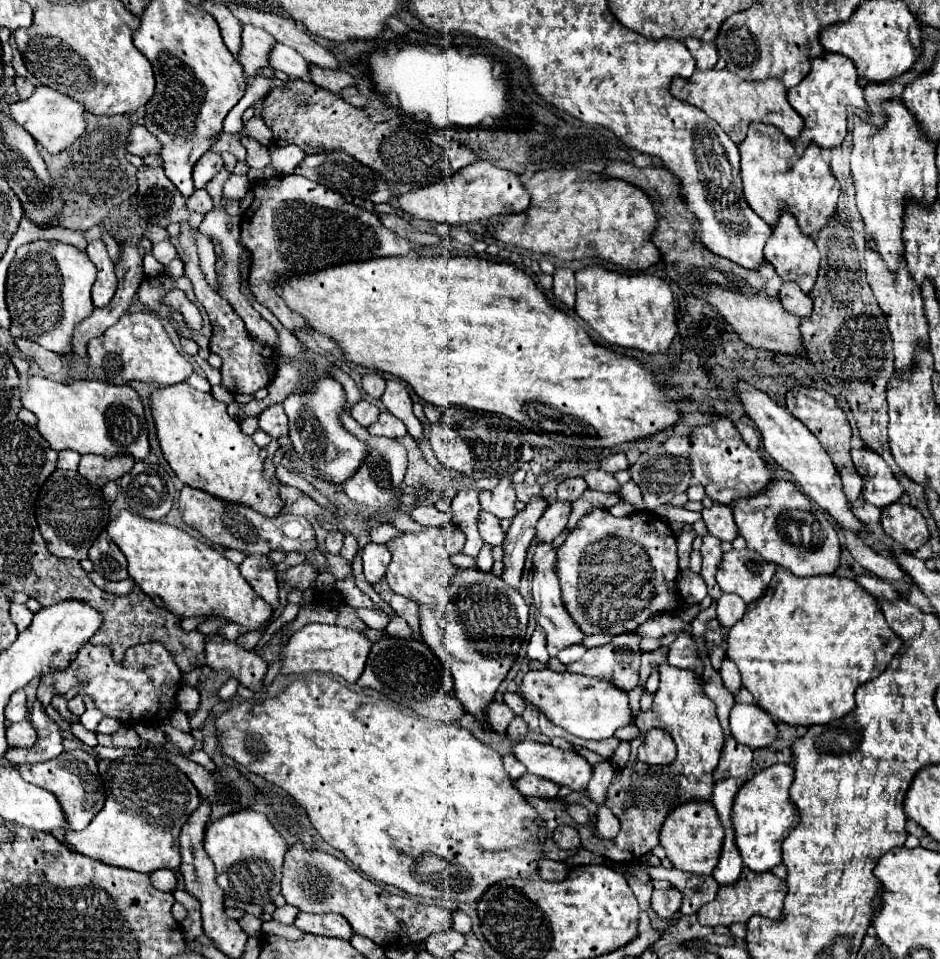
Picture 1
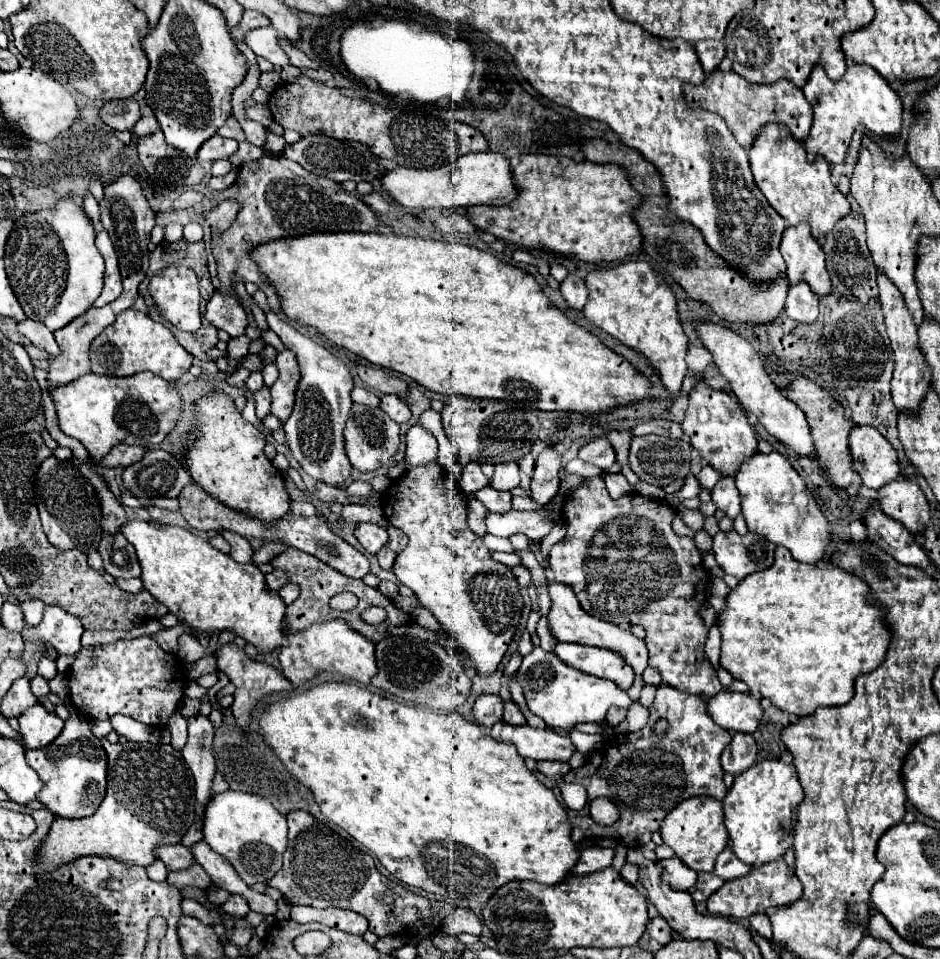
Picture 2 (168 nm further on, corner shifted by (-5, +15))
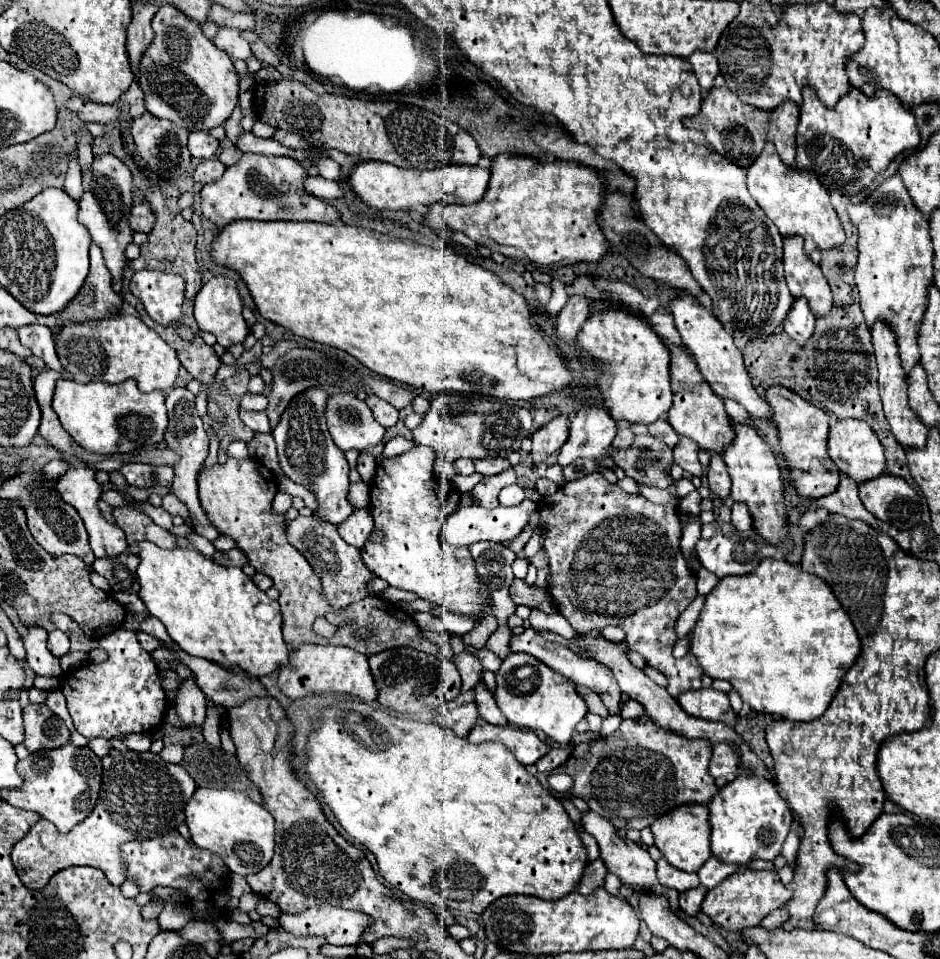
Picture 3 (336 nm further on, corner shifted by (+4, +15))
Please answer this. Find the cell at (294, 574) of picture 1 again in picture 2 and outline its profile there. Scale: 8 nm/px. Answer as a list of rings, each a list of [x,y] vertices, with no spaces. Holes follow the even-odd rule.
[[[279,568],[273,570],[273,572],[269,572],[265,578],[267,578],[267,586],[271,590],[281,590],[289,582],[289,574],[285,570],[279,570]]]

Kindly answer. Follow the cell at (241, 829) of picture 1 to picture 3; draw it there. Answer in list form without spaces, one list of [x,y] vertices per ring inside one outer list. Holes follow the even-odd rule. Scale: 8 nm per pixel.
[[[196,788],[184,808],[192,842],[218,854],[230,872],[248,876],[268,866],[274,854],[274,818],[246,794],[228,788]]]

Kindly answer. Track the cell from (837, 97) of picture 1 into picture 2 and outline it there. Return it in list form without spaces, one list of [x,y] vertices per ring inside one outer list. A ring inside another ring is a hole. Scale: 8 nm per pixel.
[[[817,64],[803,88],[805,98],[813,106],[815,114],[825,116],[837,116],[839,120],[849,120],[863,124],[865,130],[869,130],[875,136],[895,136],[901,130],[901,100],[895,94],[895,90],[873,72],[867,64],[849,64],[841,80],[827,78],[821,64]]]

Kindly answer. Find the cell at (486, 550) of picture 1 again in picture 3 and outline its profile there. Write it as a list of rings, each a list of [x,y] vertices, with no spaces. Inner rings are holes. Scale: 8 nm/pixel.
[[[524,500],[518,506],[498,506],[498,508],[480,508],[480,506],[468,506],[468,508],[458,508],[452,512],[442,526],[440,538],[452,546],[470,546],[480,540],[492,540],[492,542],[504,542],[516,538],[522,528],[528,524],[530,514],[536,510],[536,504],[532,500]]]

